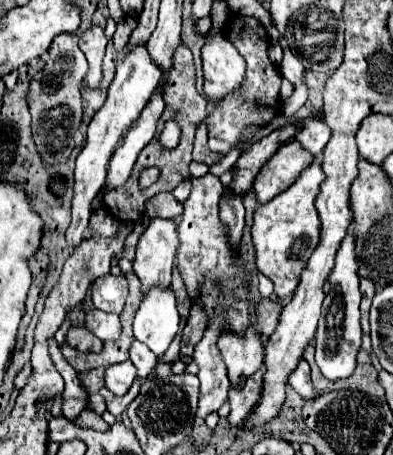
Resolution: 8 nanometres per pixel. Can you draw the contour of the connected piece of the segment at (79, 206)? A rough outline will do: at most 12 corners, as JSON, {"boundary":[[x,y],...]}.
{"boundary":[[137,46],[117,66],[77,156],[67,242],[85,238],[91,200],[161,70]]}

